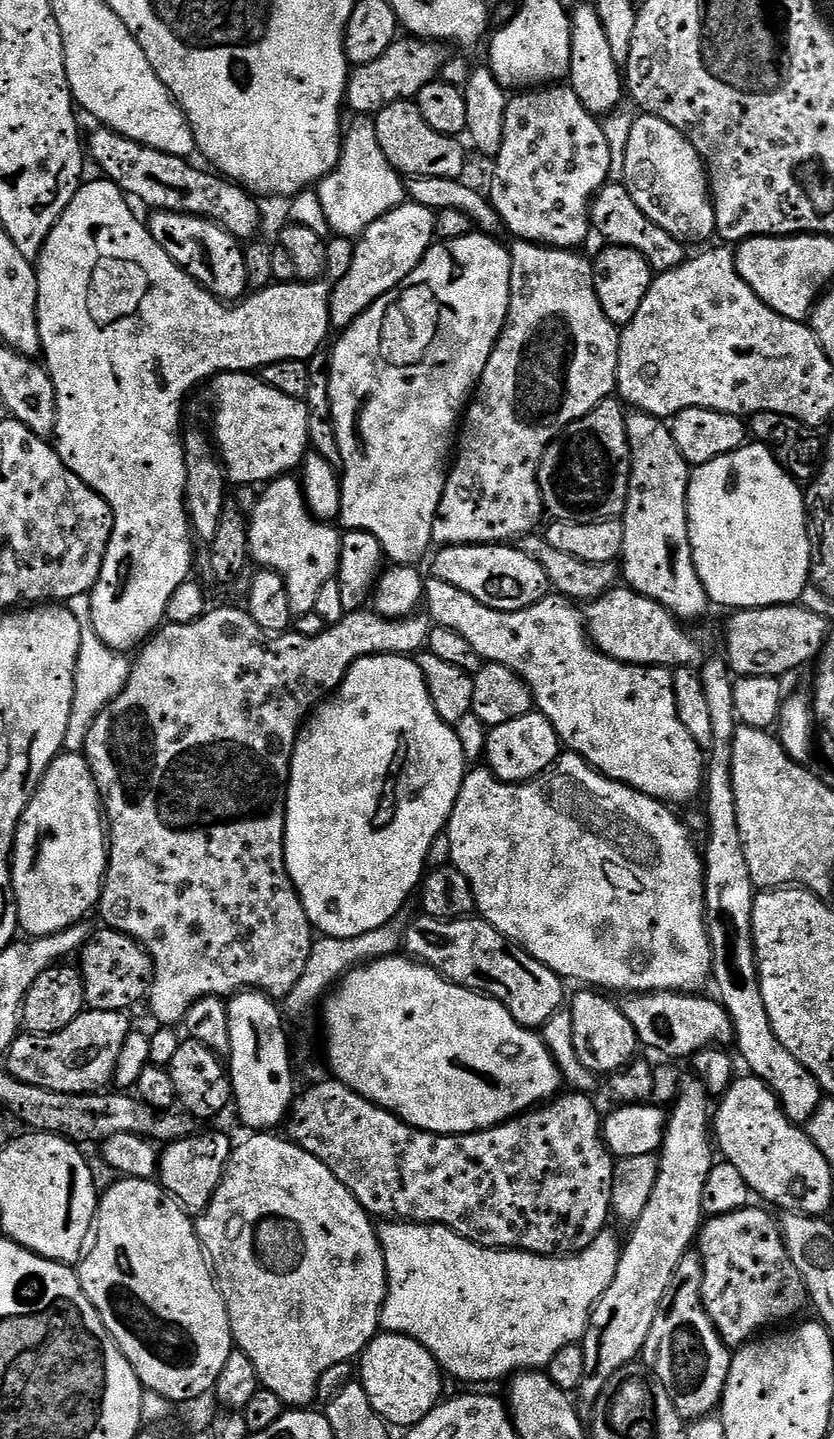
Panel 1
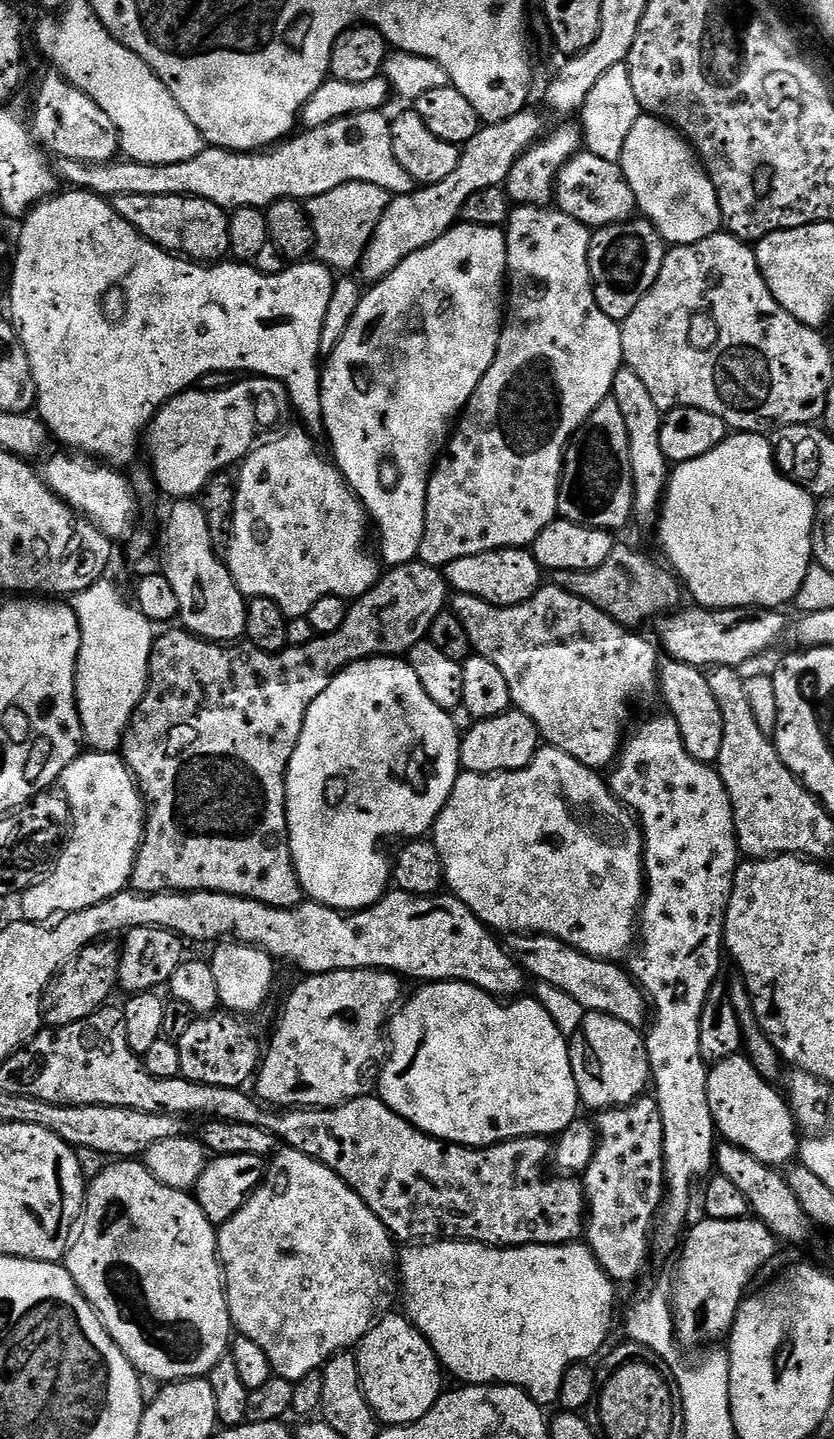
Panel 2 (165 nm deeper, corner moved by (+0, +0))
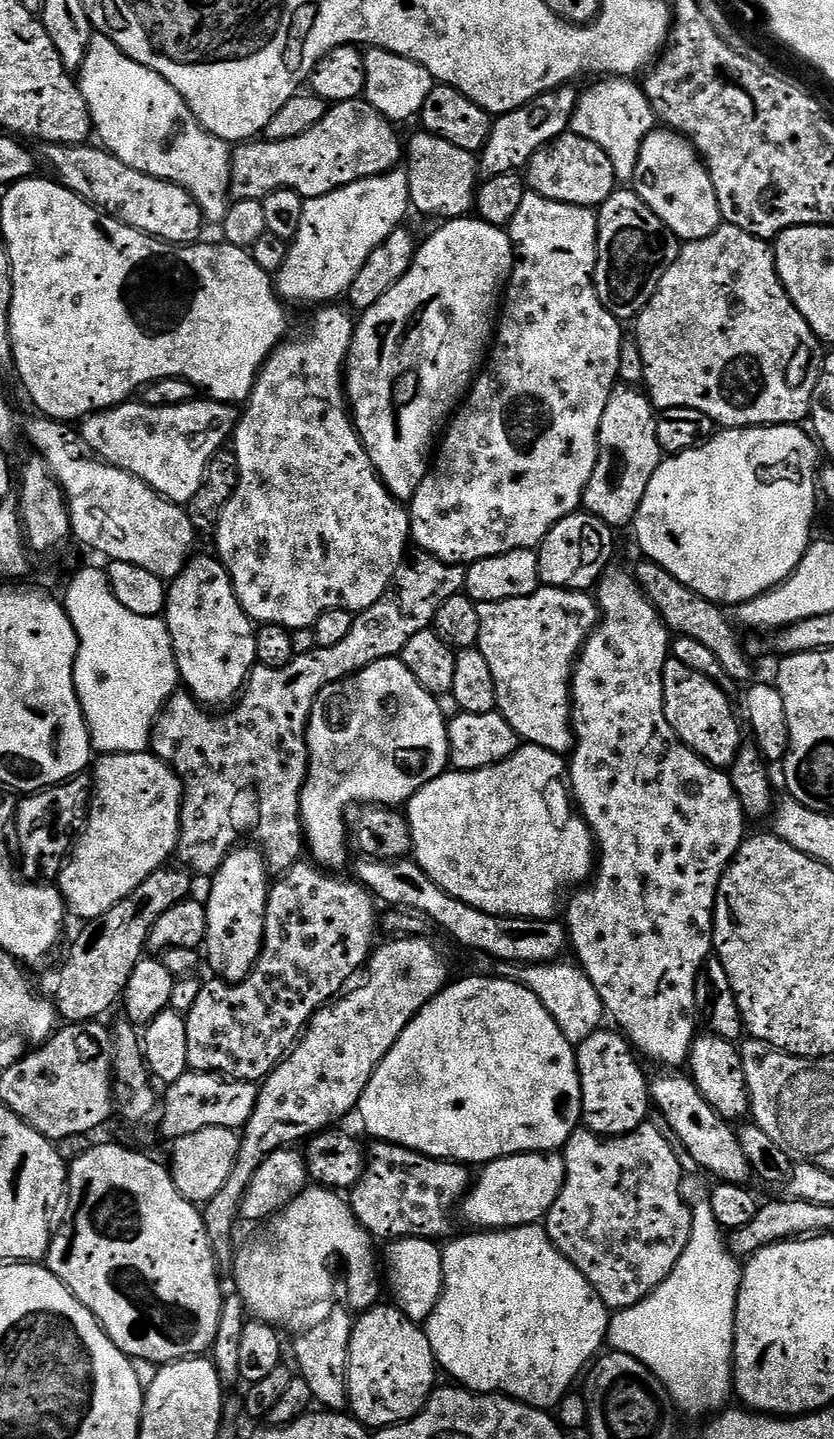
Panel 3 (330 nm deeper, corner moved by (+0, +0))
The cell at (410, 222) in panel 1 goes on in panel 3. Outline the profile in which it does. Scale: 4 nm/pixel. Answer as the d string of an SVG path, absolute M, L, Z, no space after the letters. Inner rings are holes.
M565 86L543 96L535 96L528 104L515 108L513 112L497 115L492 121L492 133L483 152L478 156L478 168L485 177L519 173L527 169L530 158L538 154L551 140L556 140L569 131L569 124L574 114L578 92L575 87Z

